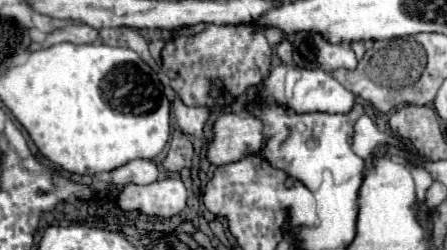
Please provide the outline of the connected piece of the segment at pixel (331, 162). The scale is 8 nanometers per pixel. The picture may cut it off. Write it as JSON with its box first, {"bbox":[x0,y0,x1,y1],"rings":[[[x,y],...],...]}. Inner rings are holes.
{"bbox":[247,100,365,190],"rings":[[[251,100],[247,106],[247,112],[263,122],[263,156],[273,168],[285,170],[289,176],[301,180],[309,190],[317,190],[327,178],[332,176],[335,184],[347,182],[349,178],[361,174],[365,160],[359,158],[351,150],[351,136],[353,136],[353,124],[357,116],[363,114],[363,106],[357,104],[353,108],[353,114],[325,114],[325,112],[309,112],[309,114],[297,114],[287,110],[285,106],[277,102],[257,102]]]}

